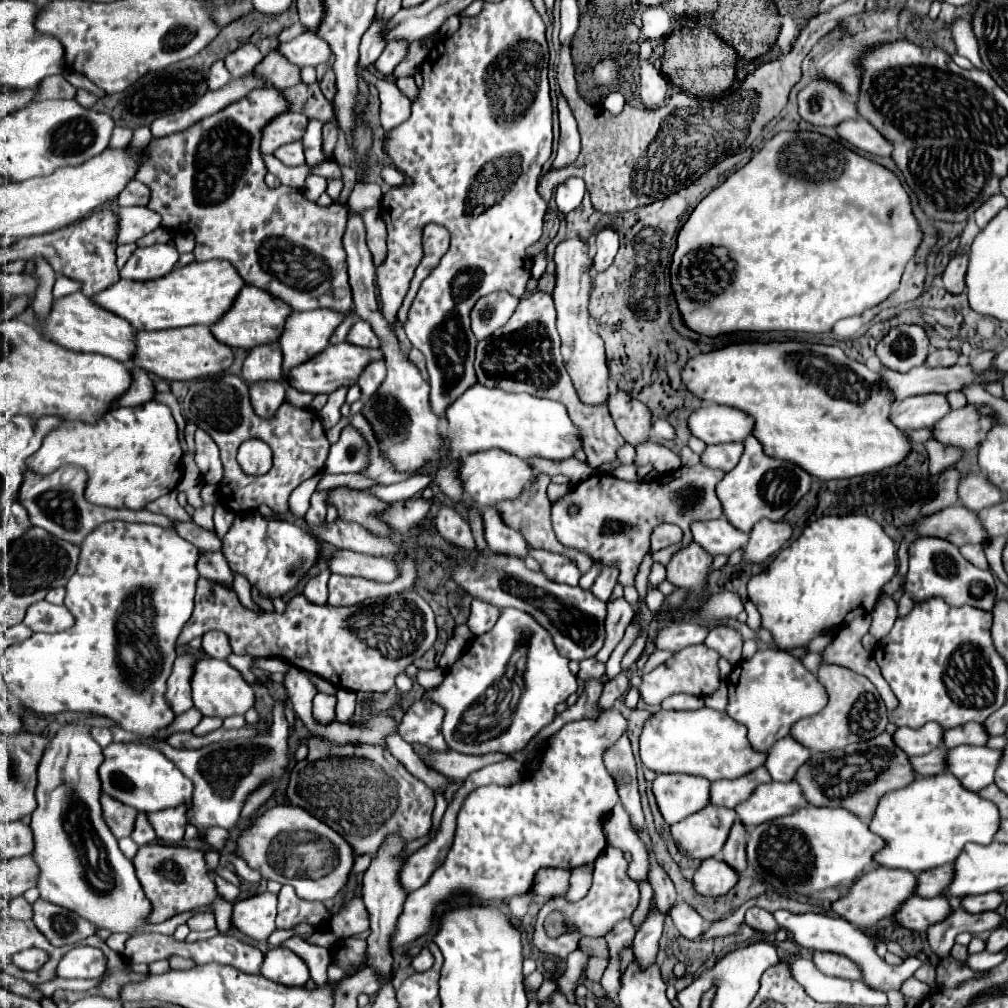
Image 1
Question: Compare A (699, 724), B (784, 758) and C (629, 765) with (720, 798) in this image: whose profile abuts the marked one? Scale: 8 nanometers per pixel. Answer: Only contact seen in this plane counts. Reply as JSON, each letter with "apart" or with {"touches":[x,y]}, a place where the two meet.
{"A":{"touches":[738,777]},"B":{"touches":[769,772]},"C":"apart"}

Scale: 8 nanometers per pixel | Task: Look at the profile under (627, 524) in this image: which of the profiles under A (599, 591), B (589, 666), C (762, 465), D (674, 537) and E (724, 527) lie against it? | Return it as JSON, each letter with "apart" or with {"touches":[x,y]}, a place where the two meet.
{"A":{"touches":[615,567]},"B":"apart","C":{"touches":[717,495]},"D":{"touches":[670,545]},"E":{"touches":[701,521]}}

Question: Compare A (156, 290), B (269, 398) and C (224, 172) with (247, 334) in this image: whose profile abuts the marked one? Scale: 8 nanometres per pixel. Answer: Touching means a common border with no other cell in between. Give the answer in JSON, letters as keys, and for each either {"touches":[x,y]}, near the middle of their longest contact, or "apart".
{"A":{"touches":[230,307]},"B":"apart","C":{"touches":[272,295]}}

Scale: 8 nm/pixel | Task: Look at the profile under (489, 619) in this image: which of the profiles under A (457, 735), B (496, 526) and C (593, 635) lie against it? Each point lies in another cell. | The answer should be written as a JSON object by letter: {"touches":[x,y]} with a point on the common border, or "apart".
{"A":{"touches":[492,627]},"B":"apart","C":{"touches":[487,601]}}

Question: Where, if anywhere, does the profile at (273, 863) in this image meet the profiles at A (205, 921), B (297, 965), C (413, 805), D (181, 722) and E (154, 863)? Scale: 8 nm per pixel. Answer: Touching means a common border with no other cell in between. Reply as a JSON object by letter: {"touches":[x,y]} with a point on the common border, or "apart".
{"A":"apart","B":"apart","C":{"touches":[325,823]},"D":"apart","E":"apart"}

